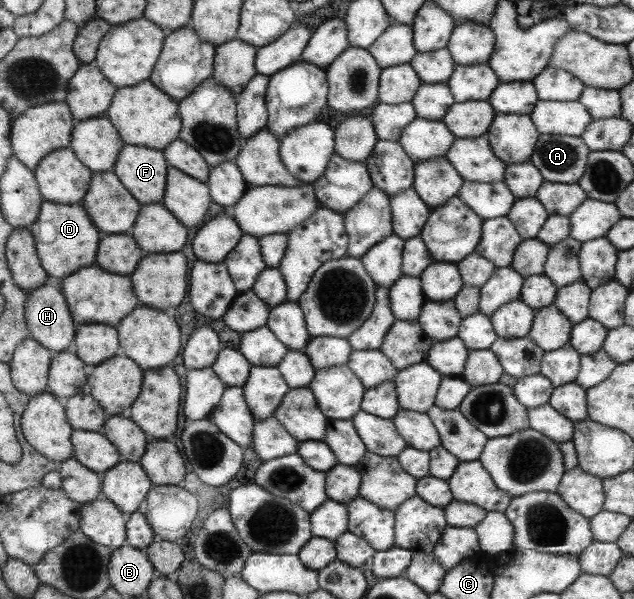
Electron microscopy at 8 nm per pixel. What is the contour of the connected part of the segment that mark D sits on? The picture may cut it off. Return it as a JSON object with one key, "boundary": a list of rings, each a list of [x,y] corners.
{"boundary":[[[42,201],[36,221],[29,226],[40,266],[50,280],[61,280],[82,267],[95,264],[98,230],[79,203],[60,204]]]}

